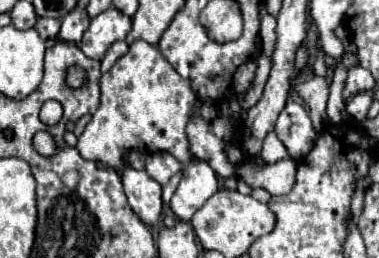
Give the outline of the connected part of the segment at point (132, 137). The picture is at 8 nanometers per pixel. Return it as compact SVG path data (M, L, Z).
M136 40L130 50L112 66L110 78L98 80L102 90L100 110L88 122L80 136L76 150L82 158L102 162L110 168L124 168L124 154L136 148L149 154L162 151L172 154L180 164L188 164L186 122L190 120L190 106L196 112L196 94L190 80L182 78L168 60L162 58L158 46Z

